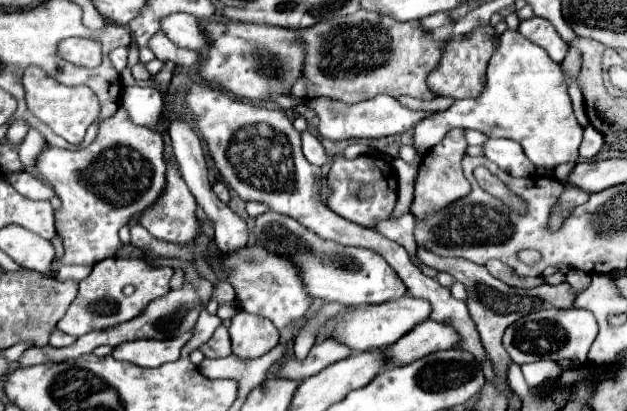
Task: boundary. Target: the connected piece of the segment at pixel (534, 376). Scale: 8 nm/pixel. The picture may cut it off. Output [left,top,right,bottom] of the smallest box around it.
[522,359,560,387]

